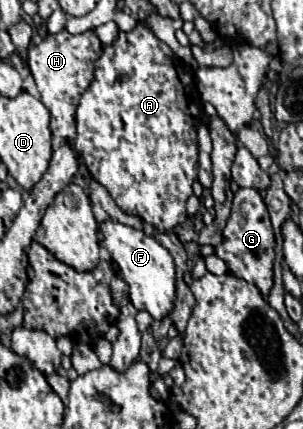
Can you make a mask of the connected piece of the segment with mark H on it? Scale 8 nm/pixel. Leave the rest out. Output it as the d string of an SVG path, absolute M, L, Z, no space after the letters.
M66 30L62 34L48 34L42 44L28 48L28 68L40 90L40 100L50 112L50 130L52 136L74 142L76 138L76 108L82 92L90 86L94 78L94 62L102 50L100 40L92 30L72 36Z

